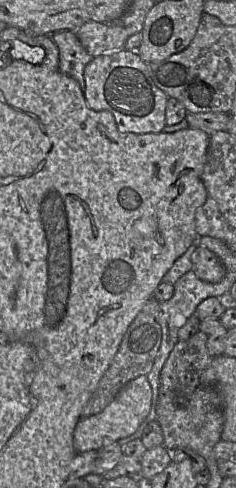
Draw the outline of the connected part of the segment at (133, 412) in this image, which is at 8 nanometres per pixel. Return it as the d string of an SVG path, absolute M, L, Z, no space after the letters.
M138 376L125 384L101 412L85 418L80 417L73 433L76 454L90 450L97 451L105 445L135 433L150 413L152 395L152 387L147 376Z

